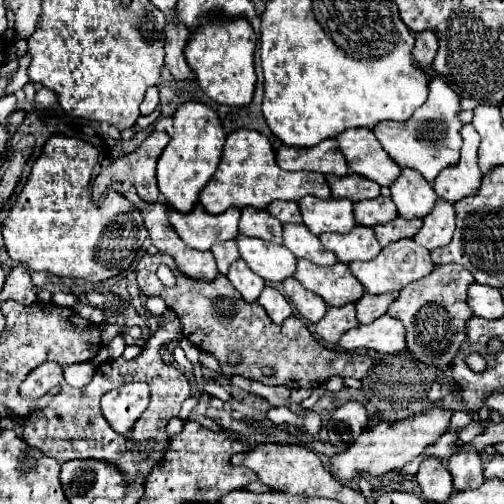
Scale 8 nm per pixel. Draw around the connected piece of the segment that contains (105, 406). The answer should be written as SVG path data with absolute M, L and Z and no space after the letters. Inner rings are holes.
M127 383L121 385L101 399L101 411L107 423L121 435L129 435L133 421L145 411L149 405L149 387L145 383ZM125 417L125 419L121 419ZM127 421L127 423L119 423Z

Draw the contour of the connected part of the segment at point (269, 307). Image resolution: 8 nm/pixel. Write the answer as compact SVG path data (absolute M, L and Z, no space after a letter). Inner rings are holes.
M265 287L257 299L273 323L281 325L289 315L293 315L291 303L285 299L285 295L275 287Z

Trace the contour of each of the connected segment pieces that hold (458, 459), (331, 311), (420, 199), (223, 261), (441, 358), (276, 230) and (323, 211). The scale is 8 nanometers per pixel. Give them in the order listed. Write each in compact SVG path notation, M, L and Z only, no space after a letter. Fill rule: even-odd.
M459 447L447 463L455 489L477 489L483 485L483 457L479 451Z
M343 305L343 307L327 307L325 317L315 325L317 335L327 343L337 343L339 337L349 331L351 327L357 327L355 319L355 305Z
M403 167L399 179L391 183L391 197L397 205L399 215L405 219L425 217L427 213L431 213L437 201L431 183L411 167Z
M233 239L231 241L223 241L223 243L217 243L215 247L211 247L211 253L213 253L213 257L217 261L217 267L219 267L219 271L223 275L227 273L229 265L239 259L239 251L237 251Z
M451 263L437 265L431 275L399 291L399 297L389 305L387 315L403 321L407 351L411 351L415 359L433 367L451 365L451 359L457 355L463 341L467 341L465 325L467 319L473 317L473 311L467 307L467 289L473 281L475 279L467 269Z
M243 207L241 219L239 219L239 231L249 237L259 237L271 243L281 243L281 223L273 215L269 215L265 209L255 207Z
M307 195L299 199L299 209L303 223L315 235L321 235L325 231L349 233L357 225L353 217L353 203L349 199L317 199Z

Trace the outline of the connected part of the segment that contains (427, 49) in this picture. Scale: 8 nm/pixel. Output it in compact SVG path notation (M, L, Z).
M421 31L415 35L415 49L413 49L413 59L415 59L415 67L423 67L423 71L427 71L437 55L437 37L431 31Z

